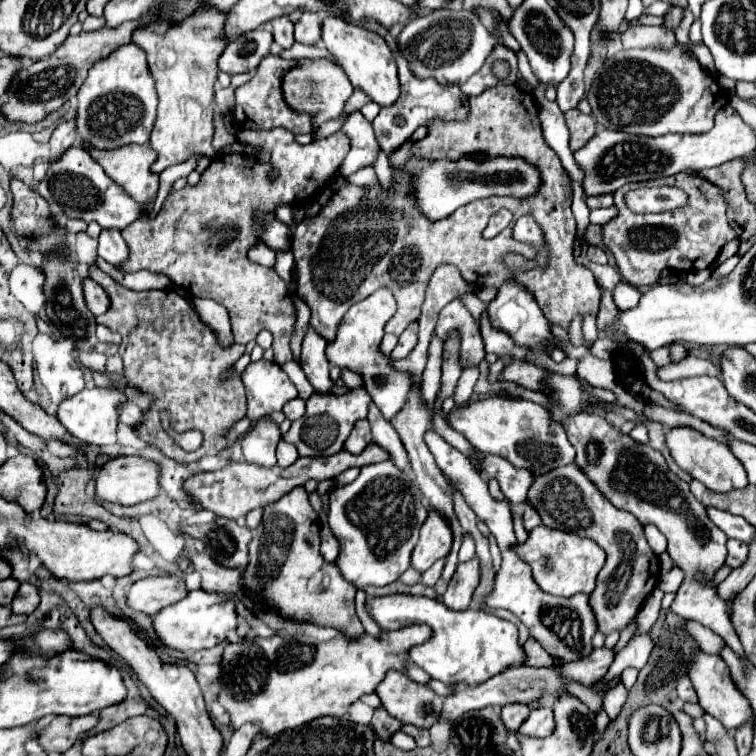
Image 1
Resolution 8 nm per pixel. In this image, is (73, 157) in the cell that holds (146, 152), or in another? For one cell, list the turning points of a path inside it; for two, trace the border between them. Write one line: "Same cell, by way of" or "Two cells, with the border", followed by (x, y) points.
Two cells, with the border (84, 145), (90, 156), (104, 169), (104, 172), (107, 175), (111, 175), (112, 180), (124, 188), (135, 201), (148, 202)

